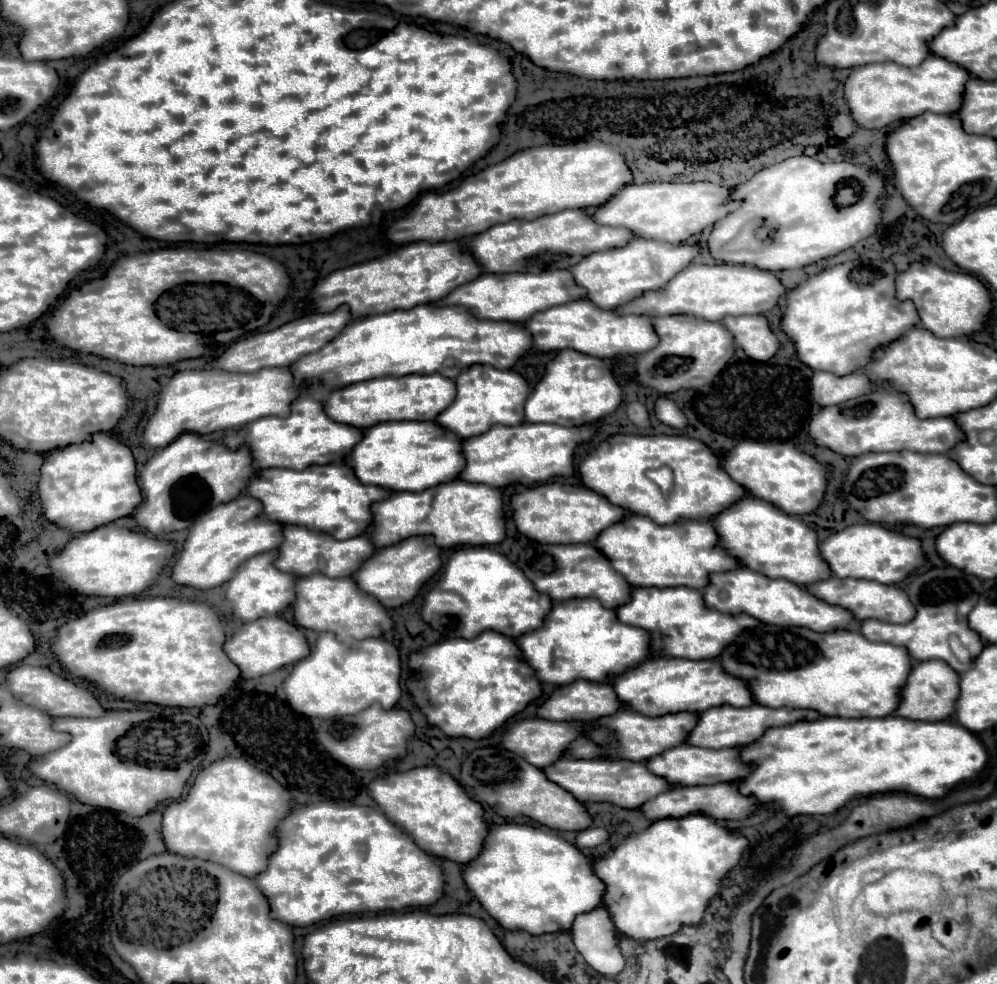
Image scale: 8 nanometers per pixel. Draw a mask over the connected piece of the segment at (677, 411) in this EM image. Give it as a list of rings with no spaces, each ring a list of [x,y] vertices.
[[[659,396],[655,400],[655,416],[659,422],[663,422],[665,426],[671,426],[675,430],[683,430],[687,426],[685,412],[667,396]]]

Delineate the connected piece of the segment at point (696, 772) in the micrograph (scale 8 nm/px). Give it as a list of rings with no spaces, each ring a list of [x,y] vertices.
[[[681,744],[677,748],[665,750],[663,754],[657,754],[647,760],[647,768],[657,774],[667,778],[673,784],[681,786],[699,786],[699,784],[717,784],[717,782],[727,782],[727,780],[743,780],[753,772],[753,764],[745,764],[739,758],[739,748],[723,748],[723,752],[711,752],[711,748],[699,748],[691,744]]]

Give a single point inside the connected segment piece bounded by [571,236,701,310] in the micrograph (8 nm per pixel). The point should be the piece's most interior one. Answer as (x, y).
(613, 278)

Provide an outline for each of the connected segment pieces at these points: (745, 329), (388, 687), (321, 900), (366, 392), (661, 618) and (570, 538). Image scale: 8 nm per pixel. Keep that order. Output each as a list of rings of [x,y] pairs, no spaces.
[[[765,314],[727,316],[723,324],[727,326],[727,330],[733,332],[737,348],[745,350],[745,354],[757,362],[773,358],[781,348],[781,342],[773,334]]]
[[[323,632],[311,654],[293,666],[283,688],[293,710],[309,718],[347,716],[373,704],[393,708],[401,698],[401,656],[383,638],[337,640],[333,632]]]
[[[319,802],[319,804],[305,804],[305,806],[297,806],[281,824],[279,824],[279,850],[269,858],[269,868],[265,872],[261,872],[255,882],[261,888],[261,892],[269,898],[271,902],[271,916],[275,916],[277,920],[289,924],[289,926],[313,926],[321,920],[329,920],[335,916],[343,916],[343,914],[363,914],[363,912],[383,912],[383,910],[403,910],[403,908],[411,908],[411,906],[431,906],[437,900],[443,898],[443,888],[445,888],[445,874],[441,864],[437,864],[435,856],[421,850],[415,840],[411,838],[411,834],[403,832],[399,826],[395,826],[381,810],[371,808],[371,806],[339,806],[333,802]]]
[[[409,374],[401,378],[385,376],[335,388],[325,402],[325,412],[335,422],[367,430],[375,424],[391,420],[435,420],[435,416],[439,416],[451,400],[455,400],[455,382],[441,374]]]
[[[635,588],[631,602],[619,606],[617,616],[623,624],[639,626],[651,632],[653,648],[667,656],[683,656],[689,660],[707,660],[717,658],[743,628],[753,628],[759,624],[753,616],[747,614],[723,614],[715,608],[707,608],[701,590],[693,588]]]
[[[541,484],[537,488],[527,488],[511,498],[513,518],[521,534],[541,544],[589,544],[595,542],[597,536],[625,518],[625,508],[611,504],[605,496],[569,484]]]

